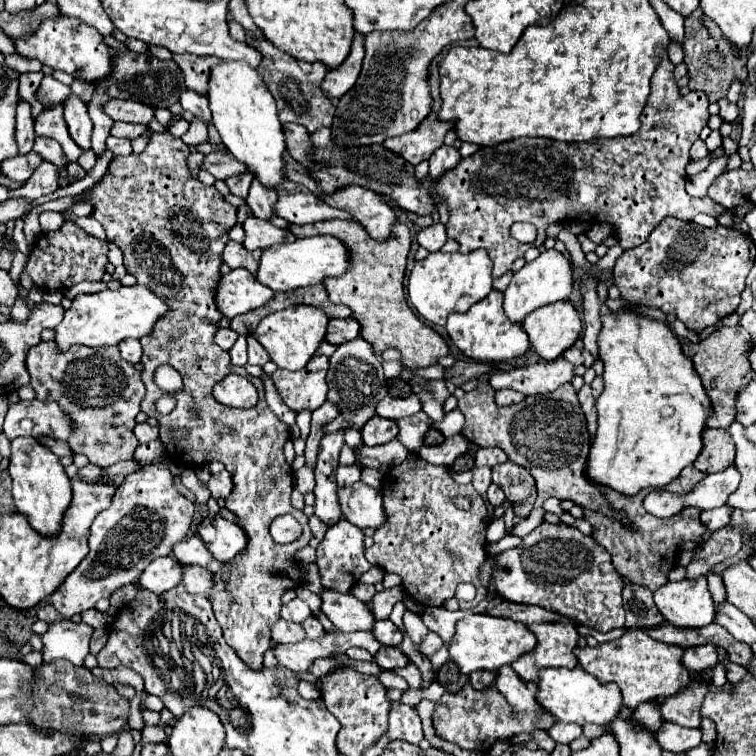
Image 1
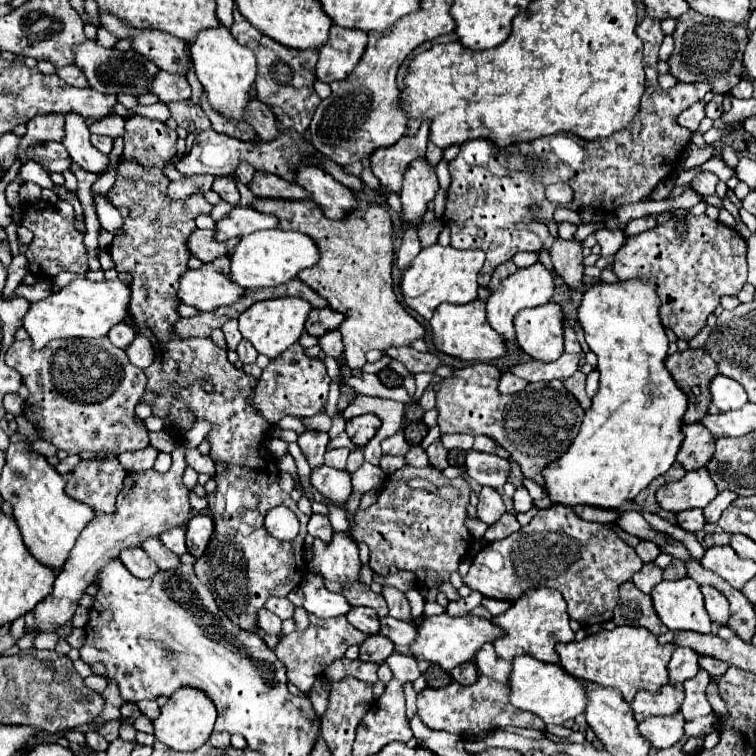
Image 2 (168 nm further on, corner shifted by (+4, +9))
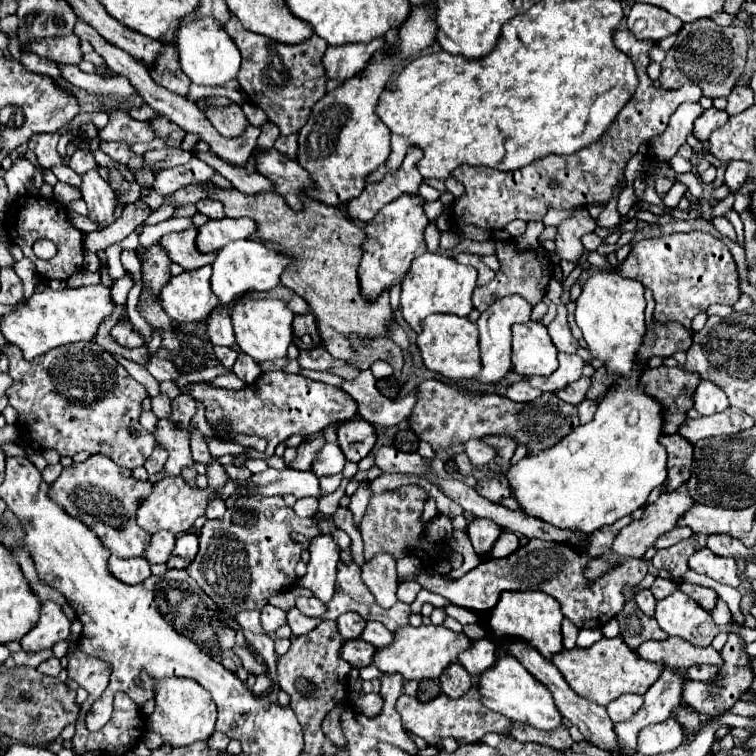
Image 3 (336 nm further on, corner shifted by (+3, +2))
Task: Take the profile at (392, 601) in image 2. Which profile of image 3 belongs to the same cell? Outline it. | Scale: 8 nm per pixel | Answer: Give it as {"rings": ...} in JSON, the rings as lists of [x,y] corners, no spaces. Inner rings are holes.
{"rings":[[[378,554],[374,556],[374,560],[366,562],[362,566],[362,580],[382,608],[392,608],[398,602],[396,560],[390,554]]]}

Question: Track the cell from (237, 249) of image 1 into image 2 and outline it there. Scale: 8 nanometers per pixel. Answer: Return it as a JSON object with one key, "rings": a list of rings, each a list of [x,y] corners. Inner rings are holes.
{"rings":[[[195,229],[187,239],[187,249],[193,257],[197,257],[203,263],[213,261],[213,257],[221,257],[221,255],[227,255],[233,251],[231,243],[213,241],[211,229]]]}

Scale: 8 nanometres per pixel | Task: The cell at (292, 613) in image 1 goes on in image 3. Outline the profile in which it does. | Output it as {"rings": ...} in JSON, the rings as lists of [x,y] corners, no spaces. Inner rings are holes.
{"rings":[[[266,604],[266,606],[260,610],[260,614],[262,614],[262,616],[260,616],[262,626],[264,626],[264,630],[266,630],[268,634],[274,634],[280,626],[288,624],[286,612],[284,612],[284,610],[280,610],[280,608],[276,608],[276,606]]]}

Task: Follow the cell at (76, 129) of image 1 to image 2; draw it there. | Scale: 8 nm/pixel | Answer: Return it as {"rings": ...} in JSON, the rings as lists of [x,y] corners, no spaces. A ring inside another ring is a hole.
{"rings":[[[69,113],[69,117],[65,117],[65,139],[61,141],[67,151],[69,157],[85,171],[101,175],[107,165],[109,165],[109,155],[99,153],[91,141],[89,141],[89,127],[85,125],[85,119]]]}

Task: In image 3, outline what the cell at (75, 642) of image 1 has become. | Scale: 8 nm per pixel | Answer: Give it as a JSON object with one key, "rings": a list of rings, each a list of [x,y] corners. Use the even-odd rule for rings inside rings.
{"rings":[[[52,656],[52,658],[44,660],[44,662],[38,666],[38,670],[44,672],[44,674],[48,674],[48,676],[58,676],[60,670],[62,670],[62,666],[60,666],[60,660]]]}

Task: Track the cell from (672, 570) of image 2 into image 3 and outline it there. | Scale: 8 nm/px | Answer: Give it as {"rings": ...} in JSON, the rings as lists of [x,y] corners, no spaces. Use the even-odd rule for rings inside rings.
{"rings":[[[656,578],[656,582],[652,584],[652,594],[656,596],[656,600],[662,600],[662,598],[666,598],[666,596],[670,596],[674,590],[678,590],[680,586],[676,584],[676,582],[672,582],[672,580],[664,580],[664,578]]]}

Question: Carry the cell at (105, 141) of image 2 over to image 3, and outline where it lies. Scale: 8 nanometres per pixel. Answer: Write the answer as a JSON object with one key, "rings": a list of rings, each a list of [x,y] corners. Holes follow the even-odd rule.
{"rings":[[[76,150],[70,158],[70,168],[74,168],[78,174],[84,174],[86,170],[90,168],[98,168],[96,160],[94,160],[94,154],[90,150]]]}

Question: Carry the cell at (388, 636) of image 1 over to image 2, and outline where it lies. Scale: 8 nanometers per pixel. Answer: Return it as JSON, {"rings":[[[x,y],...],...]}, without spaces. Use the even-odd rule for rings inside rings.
{"rings":[[[353,607],[345,617],[347,617],[347,621],[349,621],[355,629],[359,629],[359,631],[365,633],[365,635],[375,635],[375,633],[379,633],[379,629],[377,629],[379,617],[377,617],[377,613],[373,613],[373,609],[369,609],[369,607]]]}

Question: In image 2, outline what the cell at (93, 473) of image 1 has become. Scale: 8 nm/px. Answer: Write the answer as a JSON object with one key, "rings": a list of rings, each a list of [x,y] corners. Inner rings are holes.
{"rings":[[[69,455],[69,457],[65,457],[63,461],[59,461],[59,463],[55,465],[55,471],[61,473],[61,475],[67,475],[67,473],[71,473],[71,469],[73,469],[79,461],[81,461],[79,455]]]}

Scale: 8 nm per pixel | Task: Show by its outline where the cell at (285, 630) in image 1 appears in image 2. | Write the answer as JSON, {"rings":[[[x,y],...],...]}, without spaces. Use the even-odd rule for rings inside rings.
{"rings":[[[267,609],[257,611],[257,627],[265,631],[267,635],[279,635],[281,633],[281,619]]]}

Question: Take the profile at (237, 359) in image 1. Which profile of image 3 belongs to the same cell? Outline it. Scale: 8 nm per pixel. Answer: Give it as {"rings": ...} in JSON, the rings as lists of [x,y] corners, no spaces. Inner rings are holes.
{"rings":[[[222,306],[214,308],[212,314],[208,316],[208,336],[210,336],[212,344],[230,346],[230,348],[236,344],[230,316],[226,316],[226,312],[222,310]]]}

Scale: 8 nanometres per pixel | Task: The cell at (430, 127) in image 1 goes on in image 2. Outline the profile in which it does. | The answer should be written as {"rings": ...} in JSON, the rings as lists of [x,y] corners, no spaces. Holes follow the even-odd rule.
{"rings":[[[423,121],[413,137],[401,137],[397,145],[391,145],[389,149],[377,149],[371,155],[371,171],[377,177],[383,195],[399,193],[407,167],[415,159],[425,157],[429,141],[427,137],[429,137],[429,121]]]}

